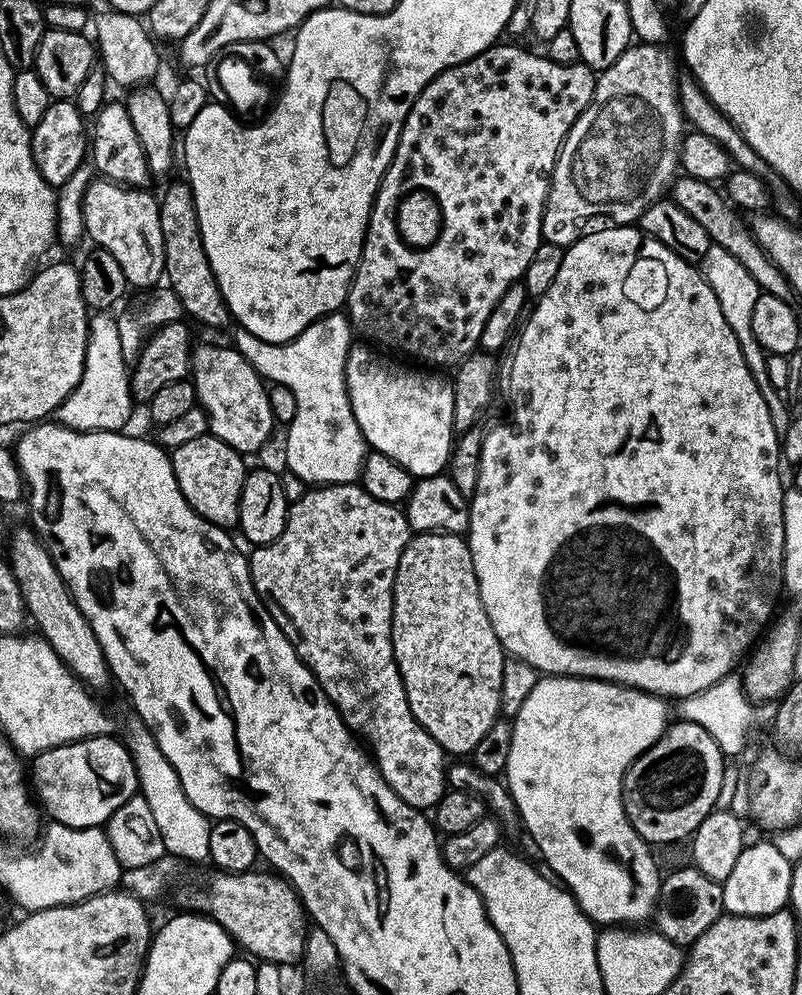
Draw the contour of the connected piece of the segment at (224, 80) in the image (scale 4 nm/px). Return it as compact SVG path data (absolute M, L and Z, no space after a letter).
M246 40L239 44L232 44L229 48L225 48L219 56L213 59L210 67L207 69L208 78L206 77L207 90L211 99L215 103L224 105L225 108L231 110L240 118L260 118L271 109L276 103L284 86L286 79L286 60L280 57L278 53L272 49L273 45L267 40Z

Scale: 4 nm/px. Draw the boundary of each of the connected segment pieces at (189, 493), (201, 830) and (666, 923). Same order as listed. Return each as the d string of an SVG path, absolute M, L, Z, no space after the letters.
M211 434L193 438L191 442L171 449L170 455L174 478L178 478L178 486L188 505L212 524L225 530L235 529L240 522L240 495L246 475L245 457Z
M153 739L147 742L128 740L126 745L136 767L139 795L144 797L146 806L150 806L150 811L154 814L154 822L158 825L158 831L162 833L165 853L180 862L207 861L210 854L212 824L209 817L204 816L202 810L198 810L198 806L190 802L190 798L186 798L186 790L182 790L182 782L174 766L170 766L166 754L162 754L158 742Z
M694 866L673 868L660 882L654 928L670 942L691 946L698 938L702 938L702 934L706 934L706 930L710 930L710 926L714 926L714 922L718 922L718 918L725 915L725 912L721 881L706 878L706 874L702 874Z

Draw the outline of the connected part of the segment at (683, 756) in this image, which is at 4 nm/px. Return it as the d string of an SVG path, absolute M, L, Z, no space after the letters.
M694 721L669 723L664 732L635 762L628 768L624 776L624 809L628 821L634 830L649 845L667 846L679 845L687 841L695 832L696 827L714 810L718 797L718 790L722 787L723 770L726 765L726 756L720 752L718 743Z

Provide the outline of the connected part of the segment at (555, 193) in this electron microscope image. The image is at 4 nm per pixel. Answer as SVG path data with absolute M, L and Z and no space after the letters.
M633 43L609 68L603 69L597 75L596 89L592 100L586 106L584 113L574 122L571 130L568 131L568 137L565 138L564 145L560 148L556 165L552 171L552 182L548 185L548 200L544 204L544 217L542 218L542 237L545 241L559 246L567 246L578 242L586 234L598 234L598 230L635 225L644 211L671 189L672 182L676 179L680 168L680 142L686 132L686 121L680 110L676 64L666 49L667 47L658 44Z

